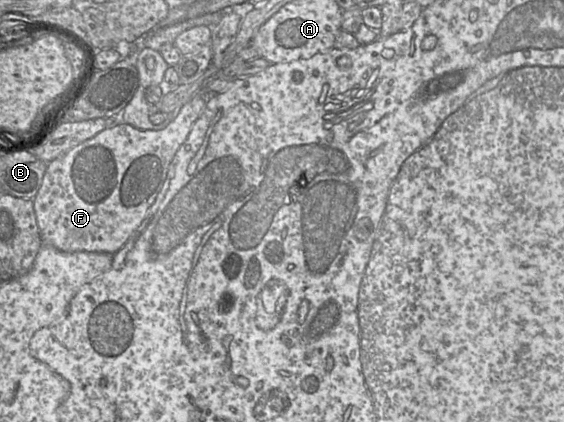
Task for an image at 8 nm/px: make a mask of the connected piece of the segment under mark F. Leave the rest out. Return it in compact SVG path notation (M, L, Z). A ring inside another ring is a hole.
M195 95L170 124L158 131L140 130L126 123L111 125L49 162L41 187L33 199L43 243L63 252L104 252L113 255L121 249L144 220L163 186L171 161L206 105L203 96Z

